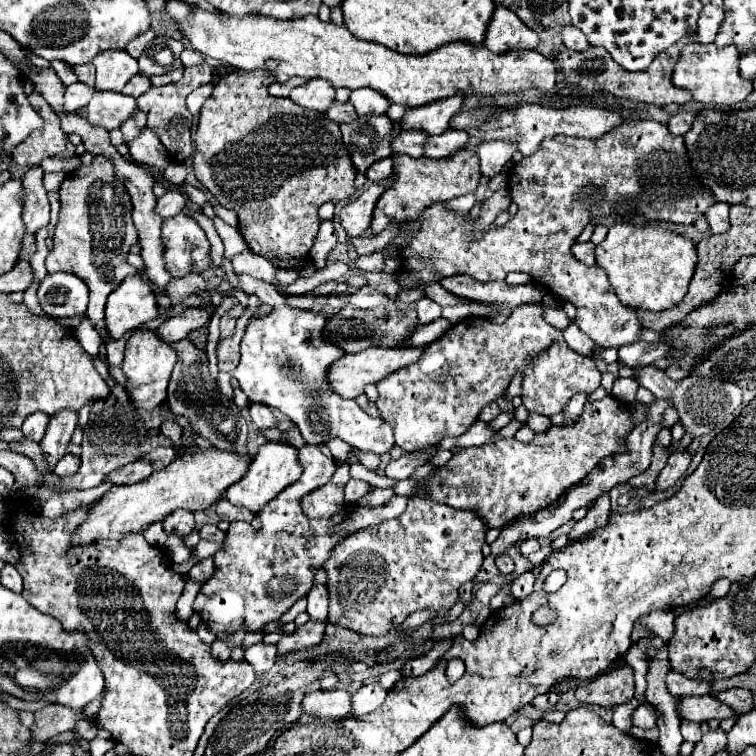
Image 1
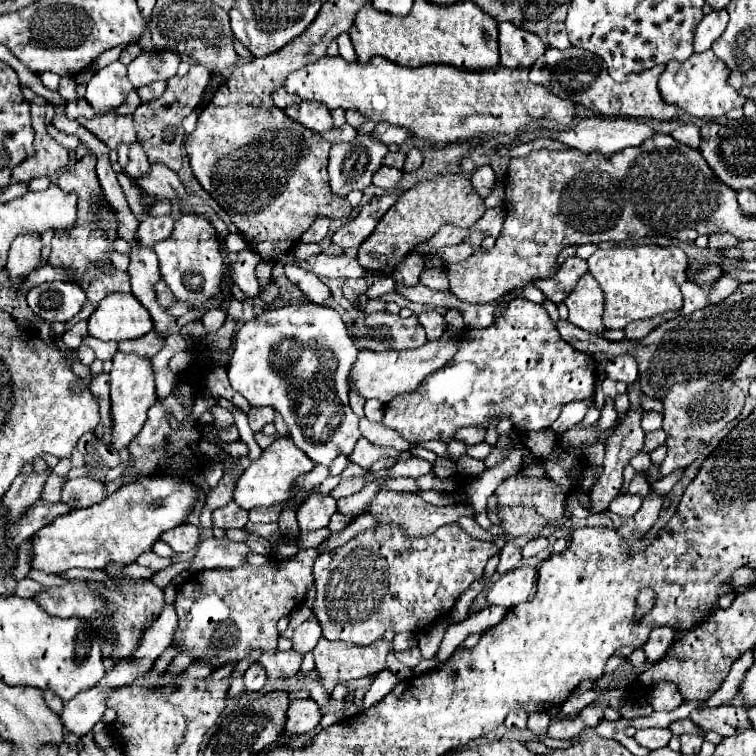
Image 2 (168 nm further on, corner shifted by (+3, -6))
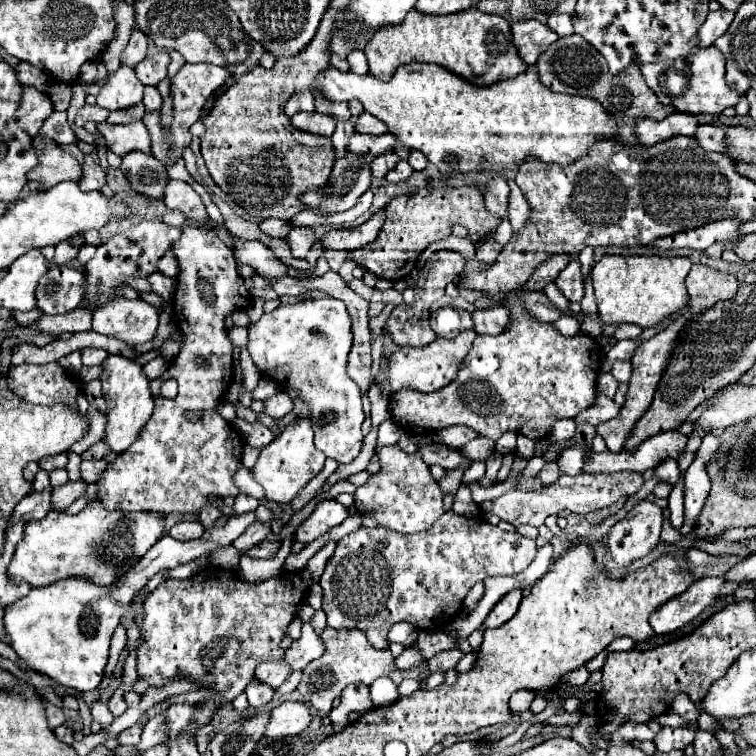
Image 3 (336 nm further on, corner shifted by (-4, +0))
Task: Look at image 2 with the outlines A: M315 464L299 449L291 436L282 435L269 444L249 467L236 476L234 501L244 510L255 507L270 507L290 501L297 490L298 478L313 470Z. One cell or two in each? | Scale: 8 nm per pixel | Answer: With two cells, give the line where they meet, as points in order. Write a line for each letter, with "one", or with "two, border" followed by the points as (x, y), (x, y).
A: one

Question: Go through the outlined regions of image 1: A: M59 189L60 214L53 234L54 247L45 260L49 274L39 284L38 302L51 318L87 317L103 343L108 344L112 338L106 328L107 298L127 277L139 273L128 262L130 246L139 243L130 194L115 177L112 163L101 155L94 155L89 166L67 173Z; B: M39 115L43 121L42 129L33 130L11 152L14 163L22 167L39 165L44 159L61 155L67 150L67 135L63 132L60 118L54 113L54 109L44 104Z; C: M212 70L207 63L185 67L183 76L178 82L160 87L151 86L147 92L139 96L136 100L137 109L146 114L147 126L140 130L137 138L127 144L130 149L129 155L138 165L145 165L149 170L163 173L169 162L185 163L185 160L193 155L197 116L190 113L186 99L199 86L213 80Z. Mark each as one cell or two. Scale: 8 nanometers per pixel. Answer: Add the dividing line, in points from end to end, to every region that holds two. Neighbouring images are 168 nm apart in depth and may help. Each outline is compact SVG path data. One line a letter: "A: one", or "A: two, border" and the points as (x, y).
A: two, border (49, 273), (57, 271), (73, 273), (85, 284), (88, 290), (85, 316)
B: one
C: two, border (147, 125), (157, 136), (171, 160)

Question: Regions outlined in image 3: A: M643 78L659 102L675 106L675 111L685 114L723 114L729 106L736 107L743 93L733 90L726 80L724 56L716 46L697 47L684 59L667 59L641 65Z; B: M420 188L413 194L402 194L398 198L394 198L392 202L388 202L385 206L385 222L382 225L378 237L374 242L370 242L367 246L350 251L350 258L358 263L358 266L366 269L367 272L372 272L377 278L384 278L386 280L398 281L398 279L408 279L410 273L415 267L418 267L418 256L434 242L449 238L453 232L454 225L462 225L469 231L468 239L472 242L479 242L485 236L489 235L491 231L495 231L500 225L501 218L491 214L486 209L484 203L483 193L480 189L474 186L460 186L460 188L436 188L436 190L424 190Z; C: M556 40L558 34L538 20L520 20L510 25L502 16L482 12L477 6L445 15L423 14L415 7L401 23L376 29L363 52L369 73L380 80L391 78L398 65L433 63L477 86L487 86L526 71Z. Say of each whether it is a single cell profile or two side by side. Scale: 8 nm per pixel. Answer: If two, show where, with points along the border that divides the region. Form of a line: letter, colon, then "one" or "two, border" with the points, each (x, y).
A: one
B: one
C: two, border (511, 25), (510, 40), (518, 56), (527, 65)

